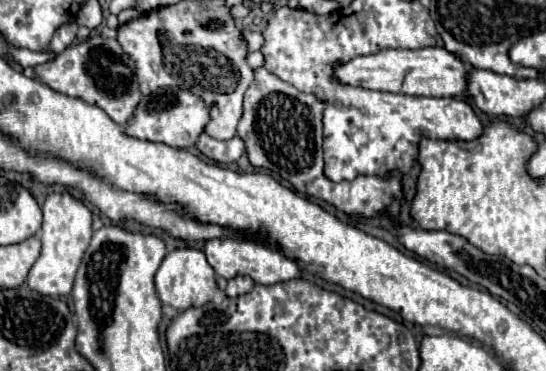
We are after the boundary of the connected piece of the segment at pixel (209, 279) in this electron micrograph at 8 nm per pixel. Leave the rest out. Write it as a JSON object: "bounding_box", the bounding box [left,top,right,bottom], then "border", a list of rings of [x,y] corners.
{"bounding_box":[156,247,218,311],"border":[[[190,247],[174,249],[164,257],[162,265],[156,271],[156,291],[158,291],[160,301],[172,305],[178,311],[184,311],[188,307],[202,307],[204,303],[212,299],[216,289],[218,289],[216,273],[208,265],[202,249],[190,249]]]}

